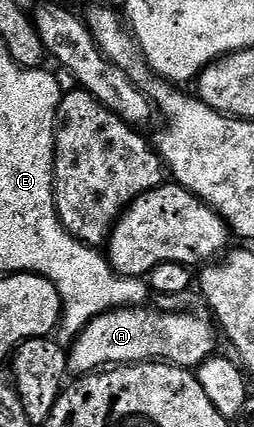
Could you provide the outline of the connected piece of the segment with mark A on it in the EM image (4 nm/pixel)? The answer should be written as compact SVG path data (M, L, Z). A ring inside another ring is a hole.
M112 307L108 313L92 318L70 342L70 372L86 375L104 367L138 365L144 361L162 361L194 370L216 352L217 329L210 320L207 322L195 313L162 313L159 309L143 308Z

